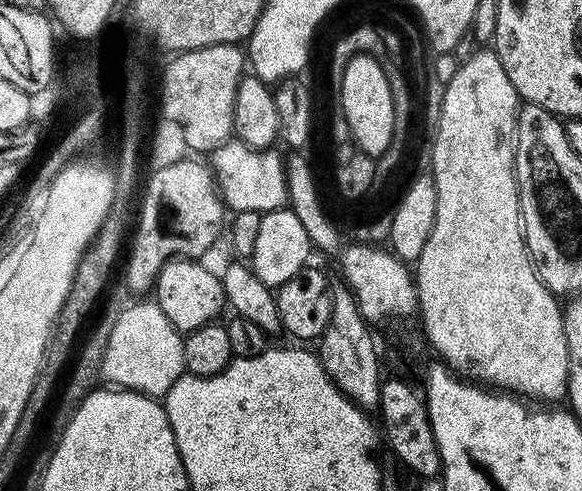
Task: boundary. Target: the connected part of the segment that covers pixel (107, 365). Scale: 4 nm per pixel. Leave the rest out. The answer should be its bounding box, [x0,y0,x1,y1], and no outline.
[100,302,185,399]

